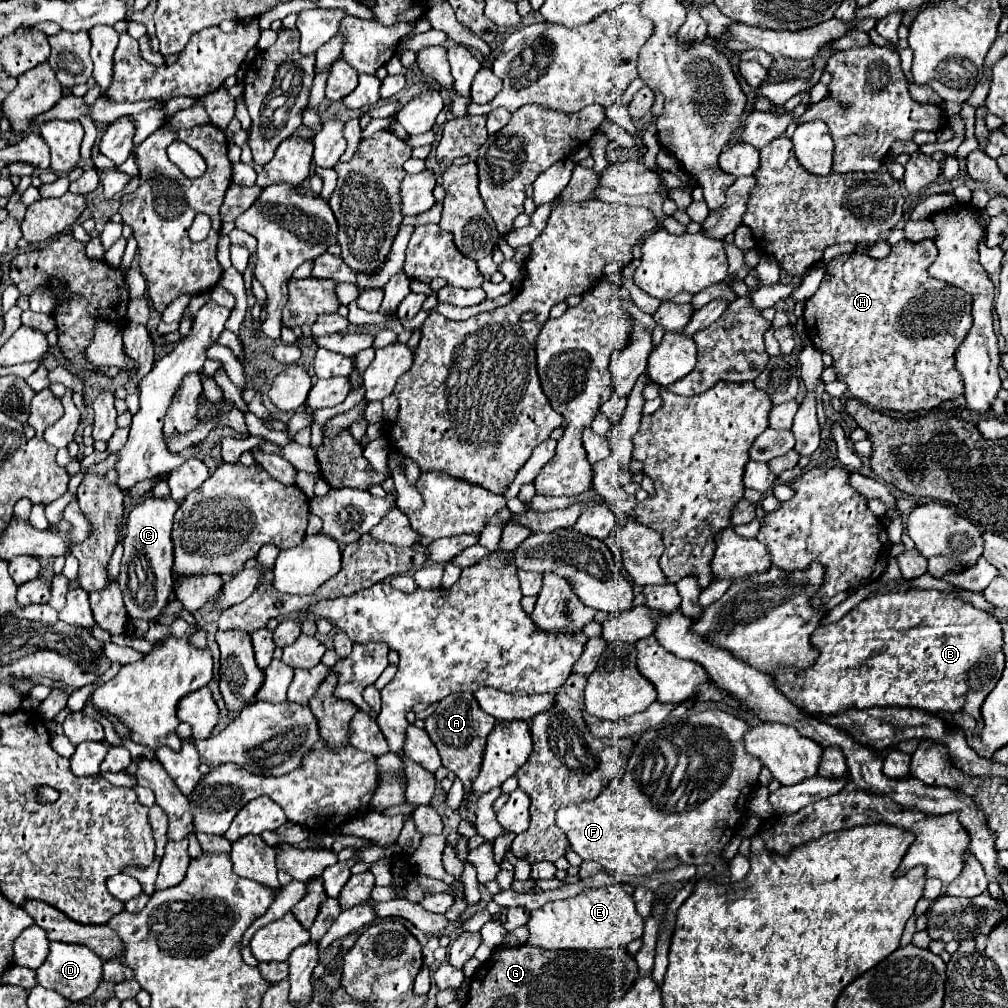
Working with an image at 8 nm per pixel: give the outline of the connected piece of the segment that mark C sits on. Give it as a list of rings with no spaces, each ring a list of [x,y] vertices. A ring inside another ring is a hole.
[[[149,496],[143,502],[139,502],[125,524],[125,554],[121,560],[121,570],[119,570],[119,586],[123,592],[127,616],[133,620],[143,620],[143,622],[153,622],[163,608],[167,606],[167,598],[171,594],[171,584],[173,584],[173,542],[171,542],[171,526],[173,526],[173,514],[179,508],[179,504],[167,496],[167,498],[155,498]],[[147,574],[153,576],[149,584]],[[147,596],[153,596],[153,602],[147,602]]]

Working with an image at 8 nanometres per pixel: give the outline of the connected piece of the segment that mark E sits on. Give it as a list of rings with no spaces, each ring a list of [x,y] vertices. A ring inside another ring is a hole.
[[[617,884],[589,888],[573,898],[547,902],[533,910],[527,922],[529,946],[547,950],[599,950],[625,946],[643,936],[643,918],[635,910],[633,898]]]

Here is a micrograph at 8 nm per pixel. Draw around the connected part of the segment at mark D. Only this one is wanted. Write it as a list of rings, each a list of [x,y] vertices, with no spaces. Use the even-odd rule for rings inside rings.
[[[51,942],[49,958],[41,968],[35,970],[35,974],[37,974],[39,986],[43,986],[47,990],[55,990],[71,1002],[79,1002],[97,990],[97,986],[101,982],[101,974],[103,974],[101,966],[103,966],[103,960],[99,960],[99,956],[95,956],[95,952],[91,952],[85,946]]]

